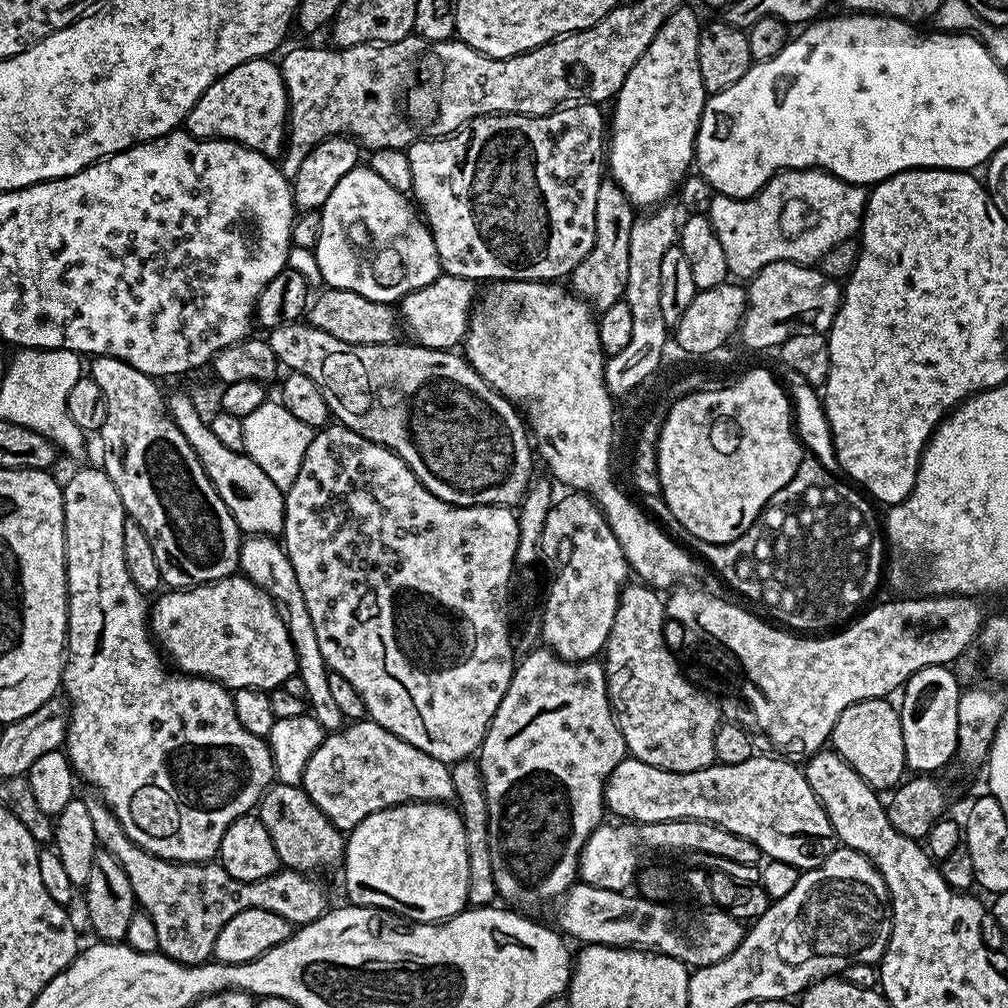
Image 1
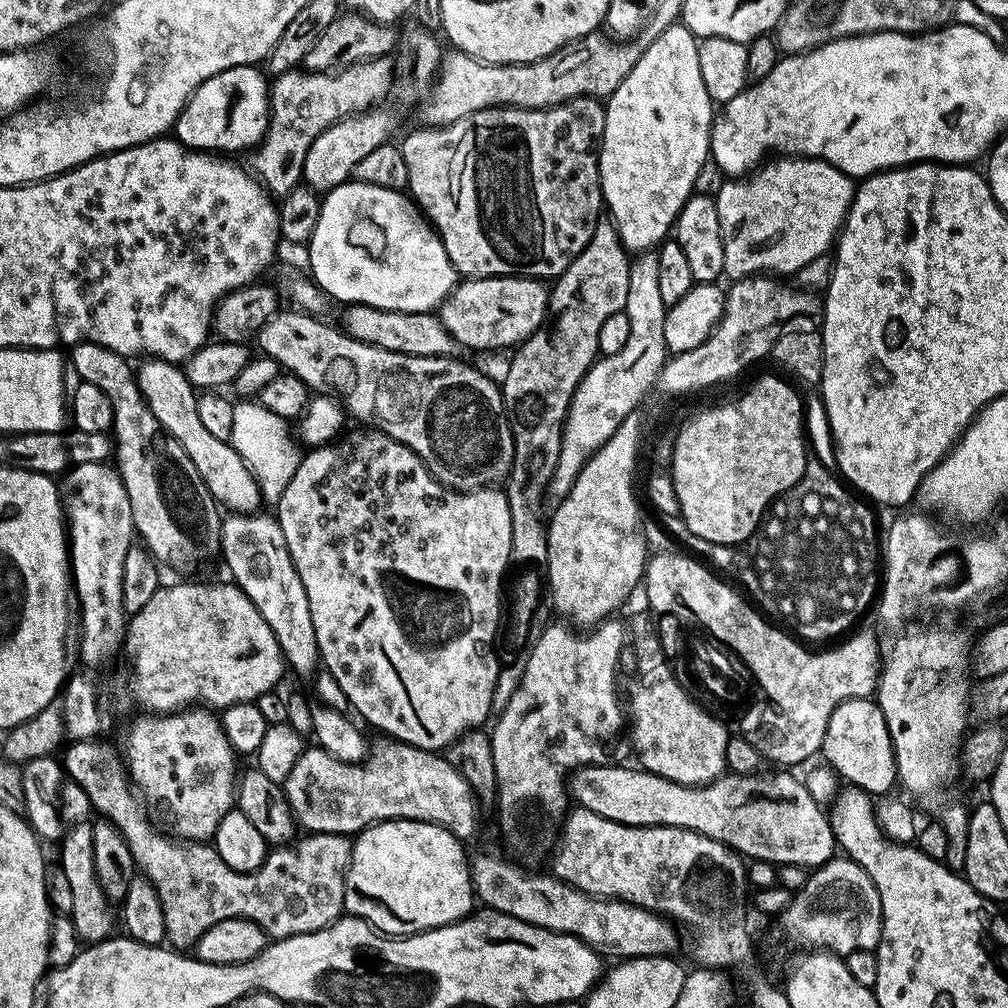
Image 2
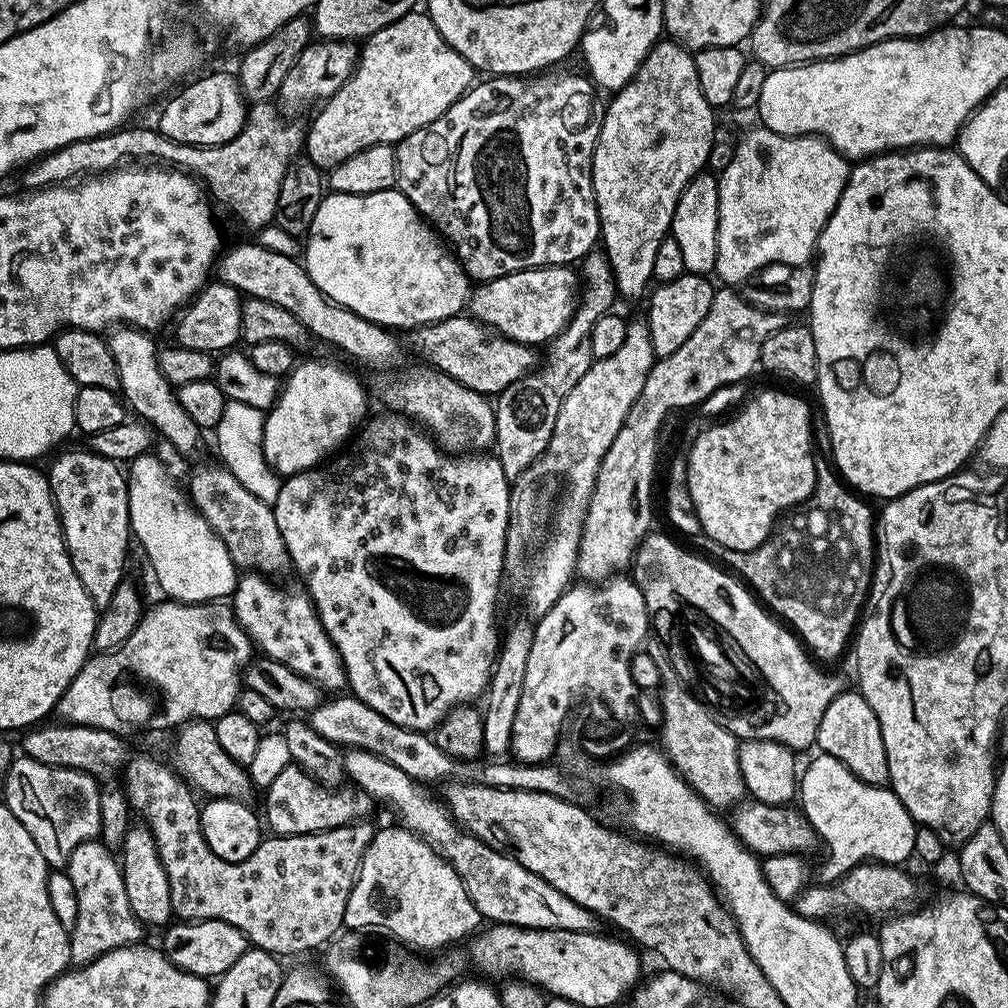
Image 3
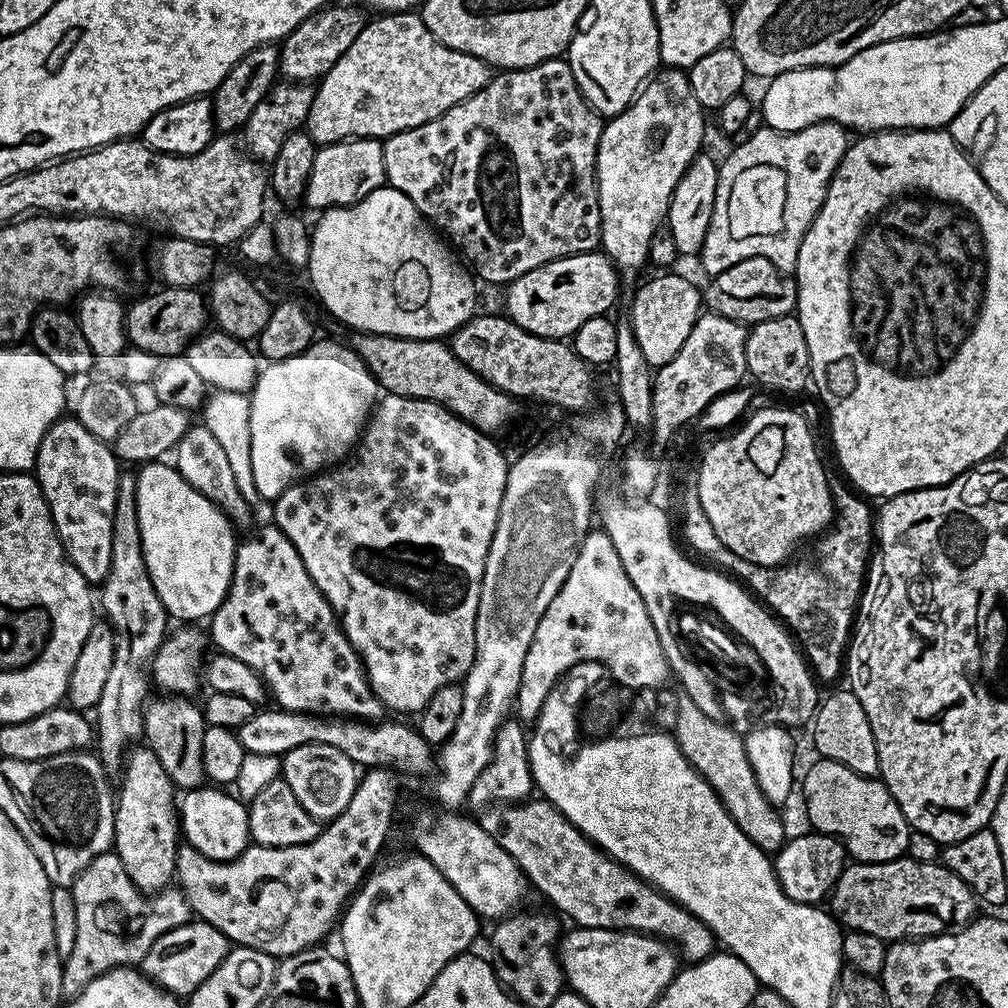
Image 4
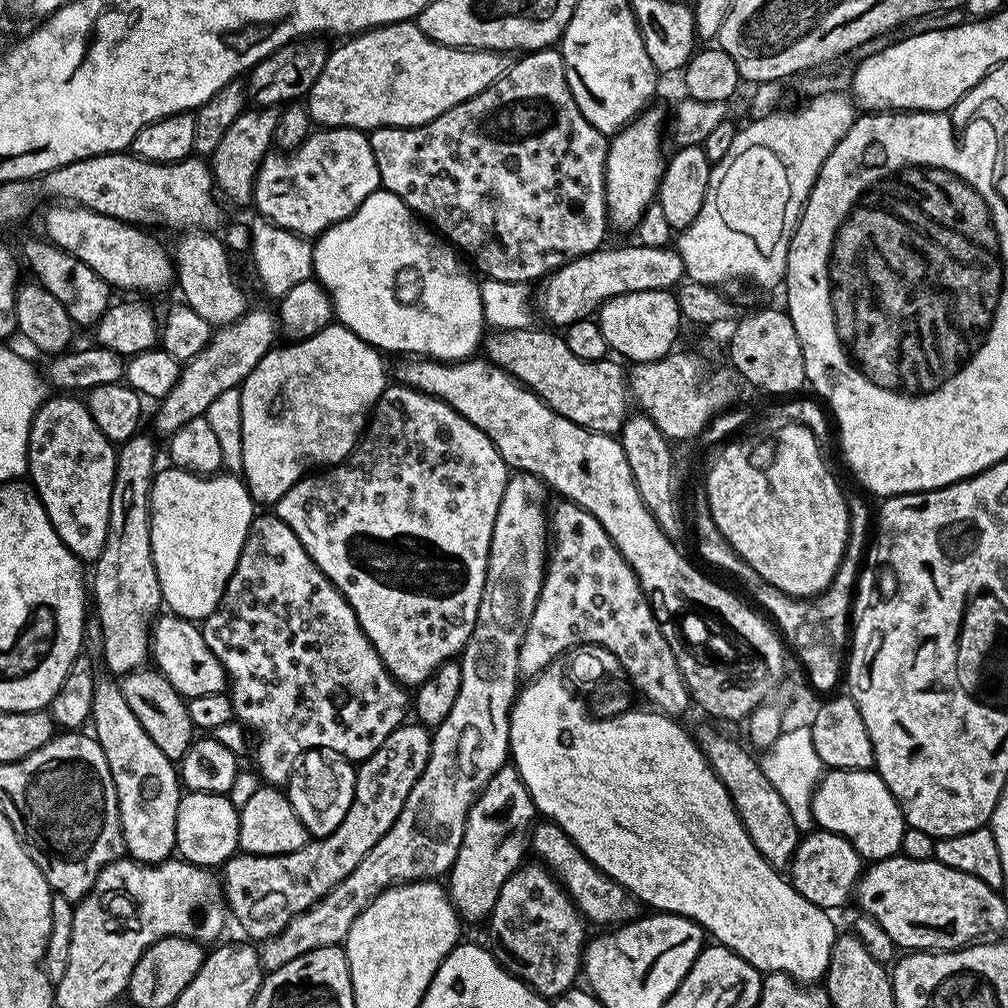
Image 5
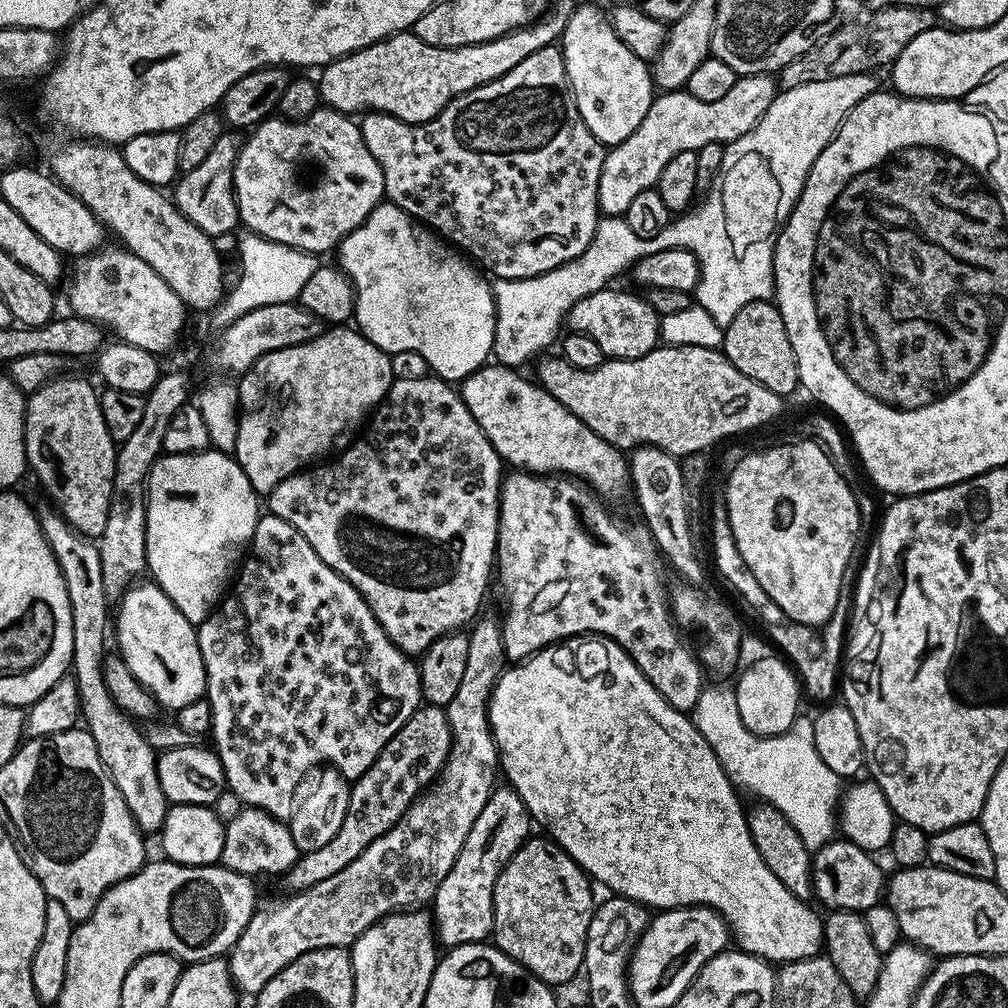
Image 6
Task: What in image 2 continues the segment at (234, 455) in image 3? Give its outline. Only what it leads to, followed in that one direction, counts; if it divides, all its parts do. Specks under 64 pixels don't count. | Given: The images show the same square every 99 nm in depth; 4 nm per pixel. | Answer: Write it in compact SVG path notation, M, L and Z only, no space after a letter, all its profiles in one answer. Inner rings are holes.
M248 398L236 404L234 410L234 430L230 441L232 449L240 455L242 462L254 474L260 487L260 495L269 505L275 506L280 501L282 490L290 486L290 478L294 478L294 470L298 470L302 459L301 449L292 448L288 441L289 421L284 420L274 410L266 410L255 399Z

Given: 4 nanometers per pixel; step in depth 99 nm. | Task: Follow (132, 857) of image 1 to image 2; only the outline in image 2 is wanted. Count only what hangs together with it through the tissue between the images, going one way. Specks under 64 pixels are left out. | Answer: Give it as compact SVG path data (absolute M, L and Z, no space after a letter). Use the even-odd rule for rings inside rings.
M97 738L78 740L67 745L62 752L64 770L70 779L82 786L89 805L97 812L95 815L108 820L120 831L126 846L130 848L139 875L147 878L154 890L158 890L158 898L162 902L162 918L166 918L167 943L173 949L195 949L202 934L206 934L210 926L218 926L218 922L227 920L252 920L258 927L263 928L265 937L285 940L287 936L322 930L340 919L344 912L344 879L352 861L352 840L348 836L335 836L325 832L304 834L295 841L296 848L277 847L269 851L268 857L258 870L239 872L222 862L211 843L181 842L163 831L160 833L144 813L145 805L126 771L121 753L117 749L115 752L110 745L103 744L104 742Z

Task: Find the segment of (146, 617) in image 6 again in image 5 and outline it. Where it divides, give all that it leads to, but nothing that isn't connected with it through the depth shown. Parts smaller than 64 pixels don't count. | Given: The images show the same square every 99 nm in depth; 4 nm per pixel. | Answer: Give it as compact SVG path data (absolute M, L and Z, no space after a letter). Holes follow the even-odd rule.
M161 615L155 621L150 633L150 656L154 661L155 670L164 675L183 698L224 692L224 668L220 665L220 659L210 650L210 646L206 646L203 631L183 616L167 615Z

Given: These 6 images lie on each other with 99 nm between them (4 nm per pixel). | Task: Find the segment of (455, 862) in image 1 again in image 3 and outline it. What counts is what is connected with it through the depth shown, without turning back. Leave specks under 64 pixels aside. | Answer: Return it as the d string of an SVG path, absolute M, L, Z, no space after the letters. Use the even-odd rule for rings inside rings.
M395 826L396 828L384 828L373 835L372 840L368 844L368 848L364 851L364 857L360 863L360 870L356 873L356 884L352 888L350 898L346 902L346 910L344 911L344 924L352 927L352 930L364 930L360 928L381 928L384 932L389 932L396 940L401 940L404 944L413 944L416 948L444 948L447 944L456 944L460 939L471 937L473 933L481 927L482 917L478 909L474 906L474 902L470 902L470 898L466 894L466 890L462 886L462 882L457 878L456 873L420 839L419 836L409 832L403 826Z

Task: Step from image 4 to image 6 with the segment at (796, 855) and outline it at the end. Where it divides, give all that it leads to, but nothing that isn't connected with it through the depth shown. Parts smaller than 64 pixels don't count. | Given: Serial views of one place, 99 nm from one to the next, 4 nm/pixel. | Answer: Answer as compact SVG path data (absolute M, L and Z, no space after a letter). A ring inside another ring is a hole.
M833 838L829 844L815 849L812 857L812 886L815 899L821 900L828 910L850 910L863 914L870 906L881 903L886 896L886 872L880 869L877 857L866 849L860 849L854 842L845 838Z

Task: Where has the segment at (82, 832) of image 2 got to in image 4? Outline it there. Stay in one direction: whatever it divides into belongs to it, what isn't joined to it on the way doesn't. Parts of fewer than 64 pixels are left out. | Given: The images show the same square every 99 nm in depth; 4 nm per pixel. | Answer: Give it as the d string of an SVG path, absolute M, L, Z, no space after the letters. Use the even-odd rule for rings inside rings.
M112 850L98 854L98 858L91 860L77 874L76 881L70 885L70 891L76 911L76 937L74 950L70 950L70 954L63 961L62 993L68 998L82 992L91 980L98 978L103 972L110 971L111 968L139 965L144 959L146 950L154 946L159 936L189 923L190 920L190 909L183 892L169 886L162 892L145 895L134 886L134 882L130 882L126 866L122 866L122 862Z

